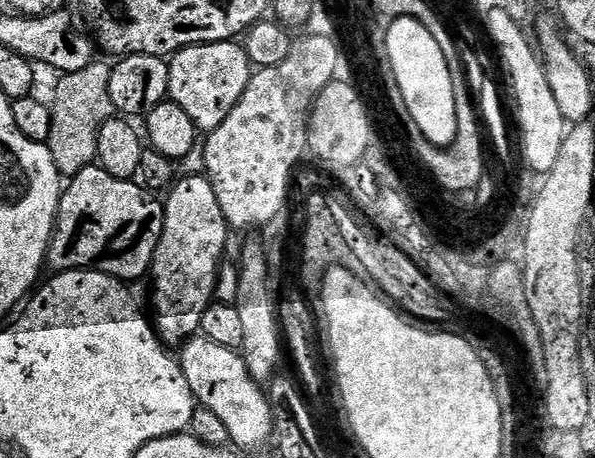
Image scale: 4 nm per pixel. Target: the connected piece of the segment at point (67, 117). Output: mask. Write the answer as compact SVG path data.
M95 61L81 71L63 74L51 102L52 129L46 144L52 151L53 161L65 178L75 177L97 160L99 131L104 123L115 116L114 104L108 94L111 66Z

